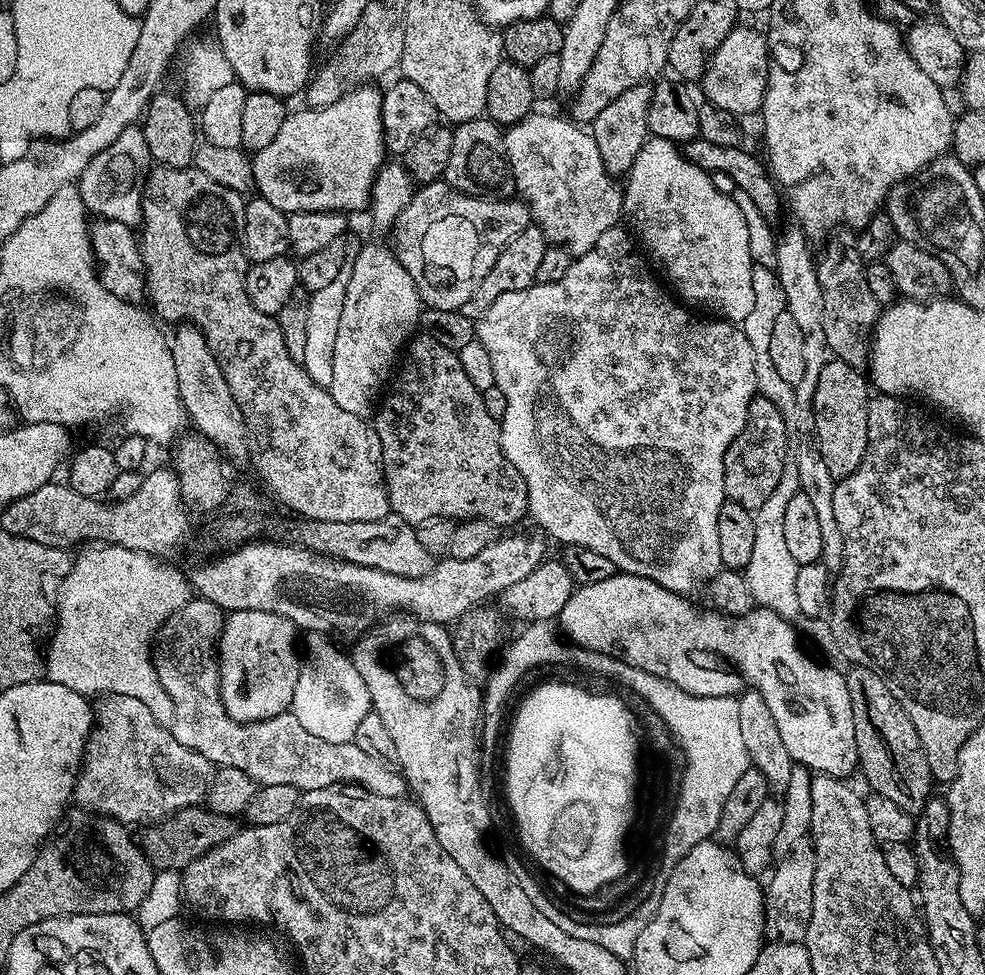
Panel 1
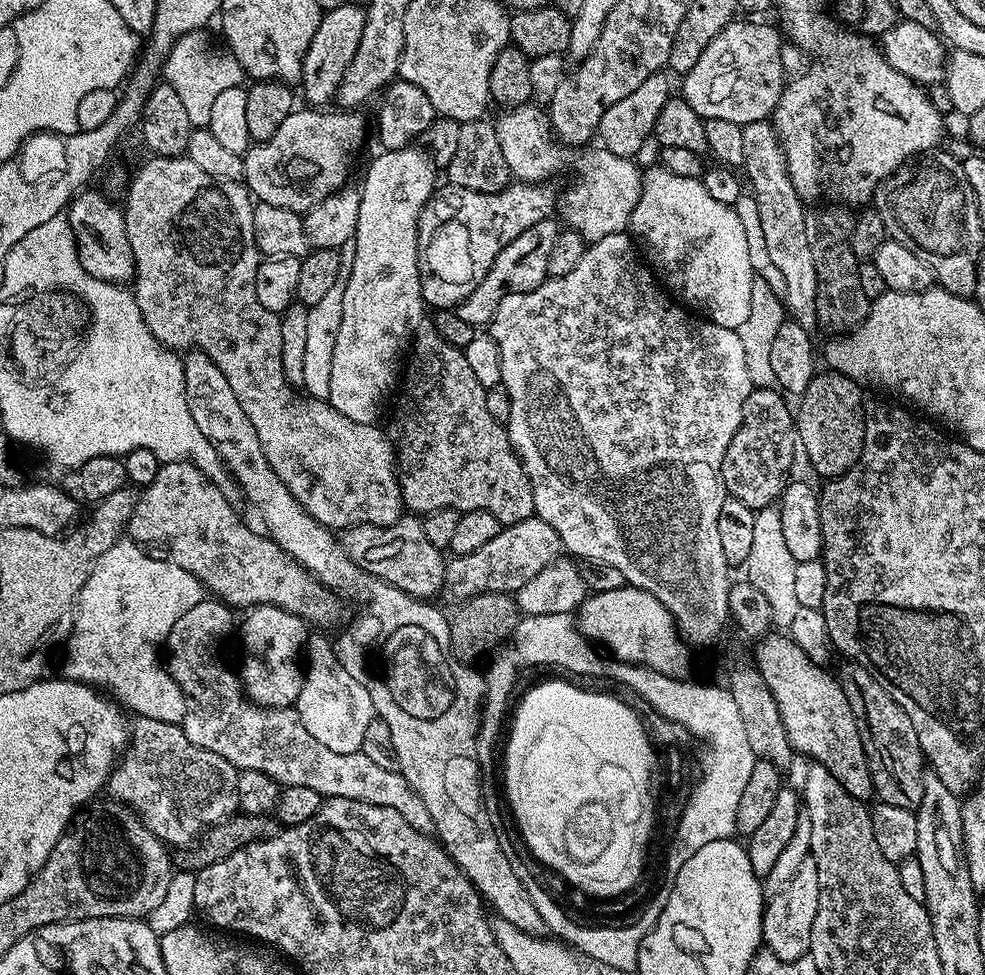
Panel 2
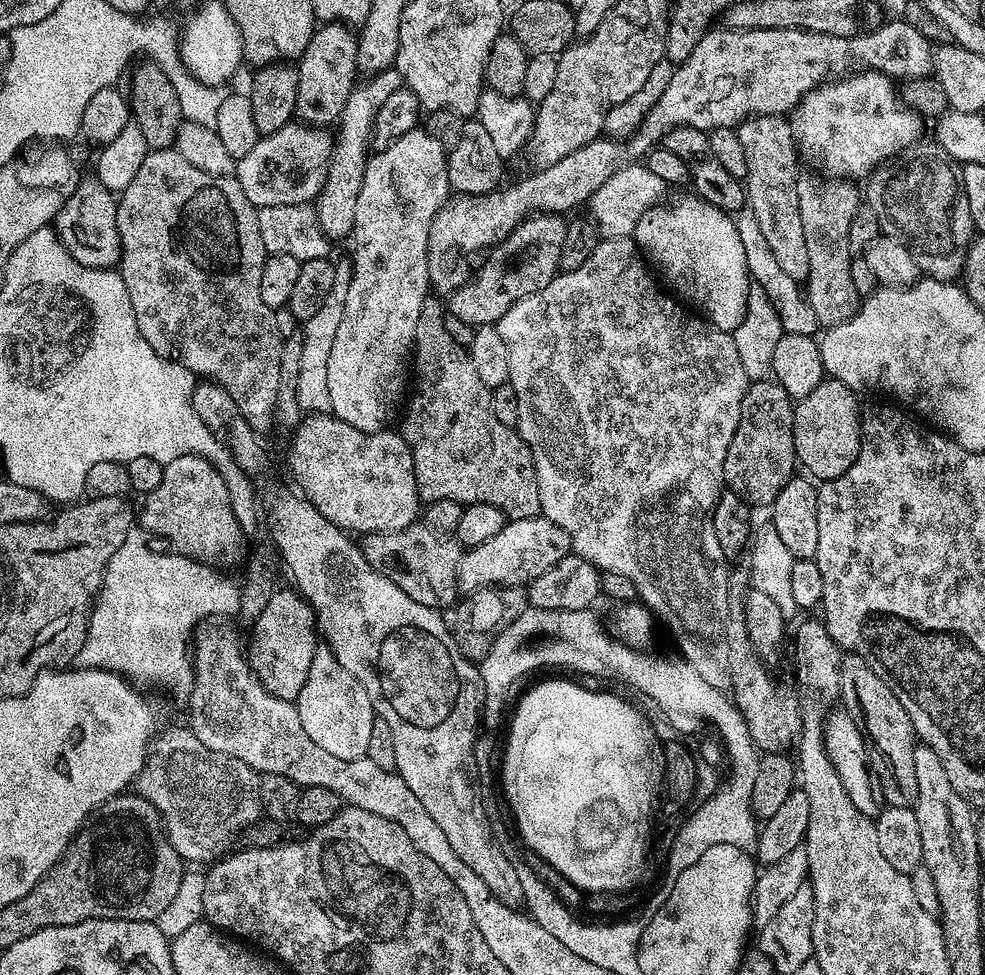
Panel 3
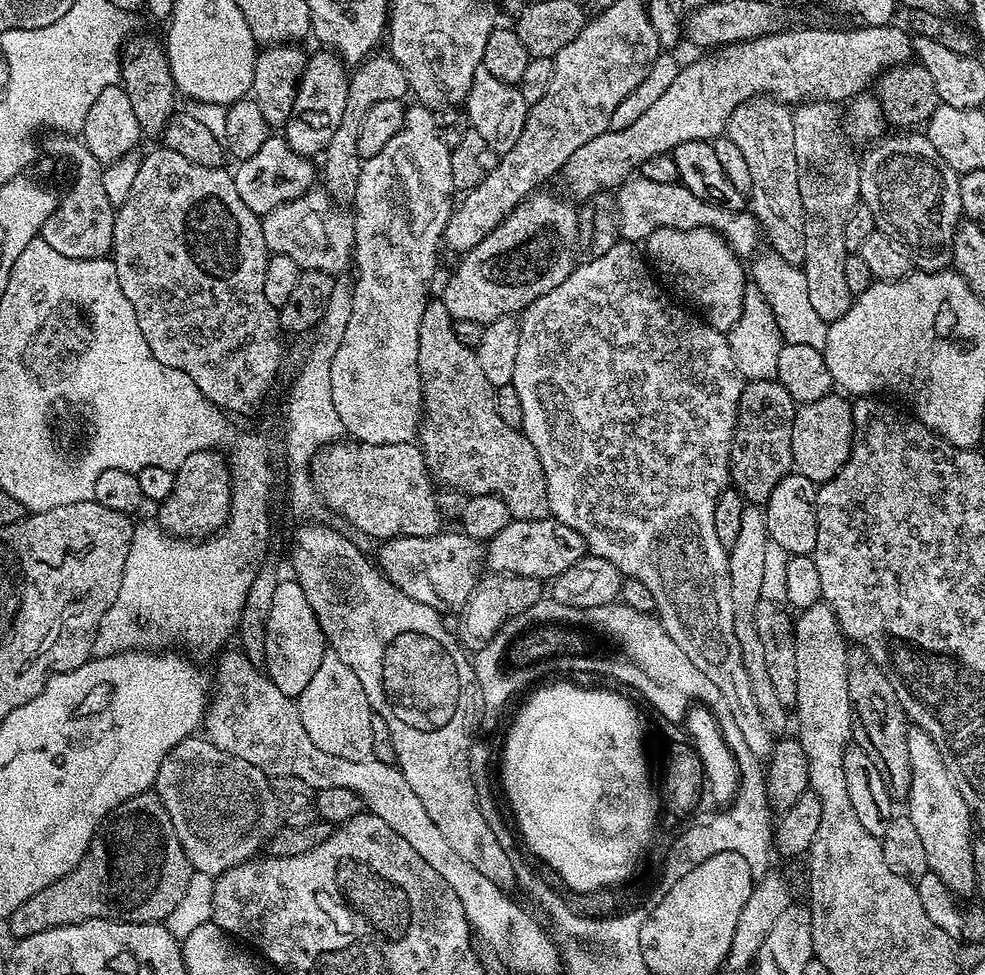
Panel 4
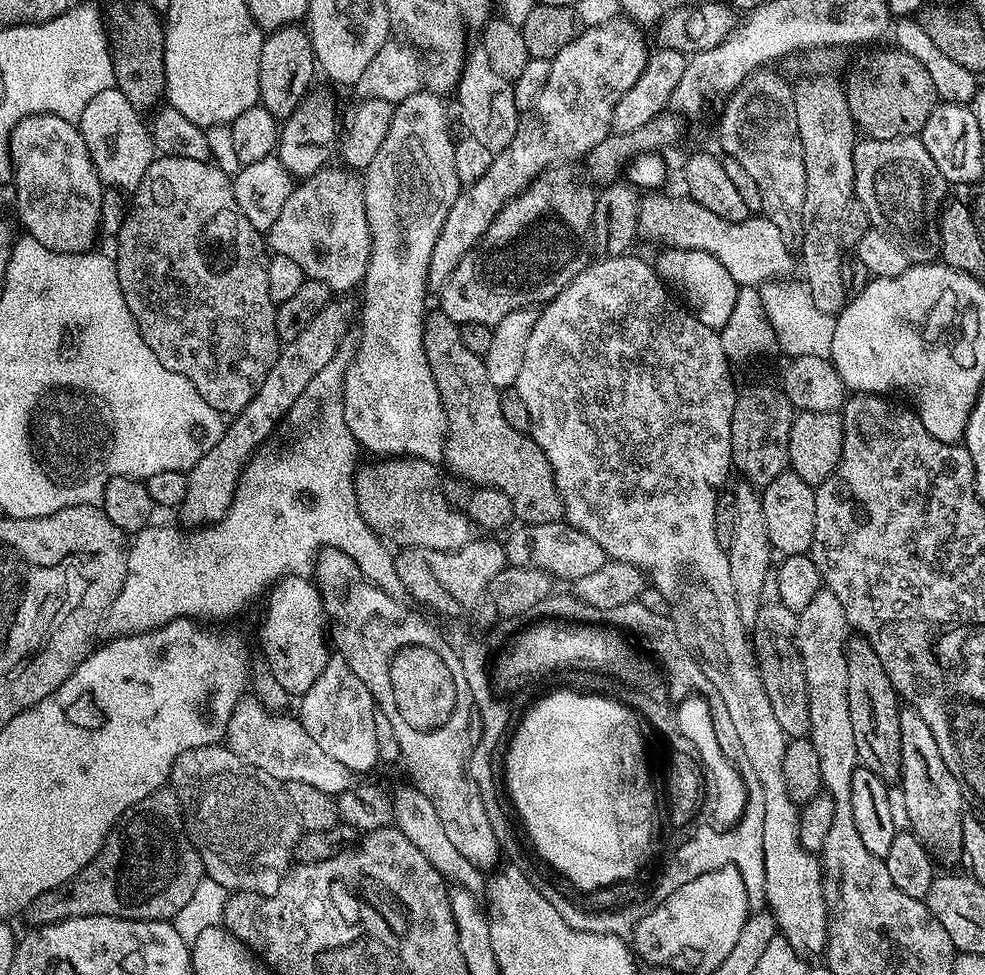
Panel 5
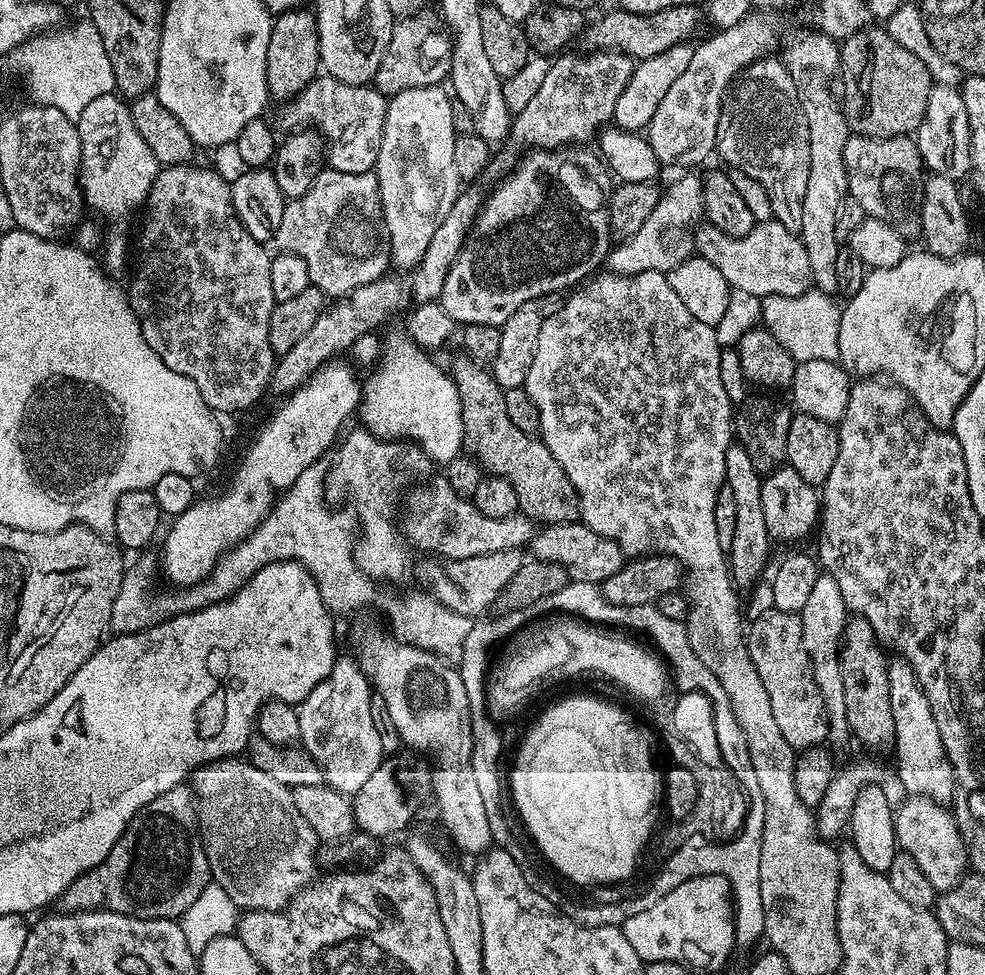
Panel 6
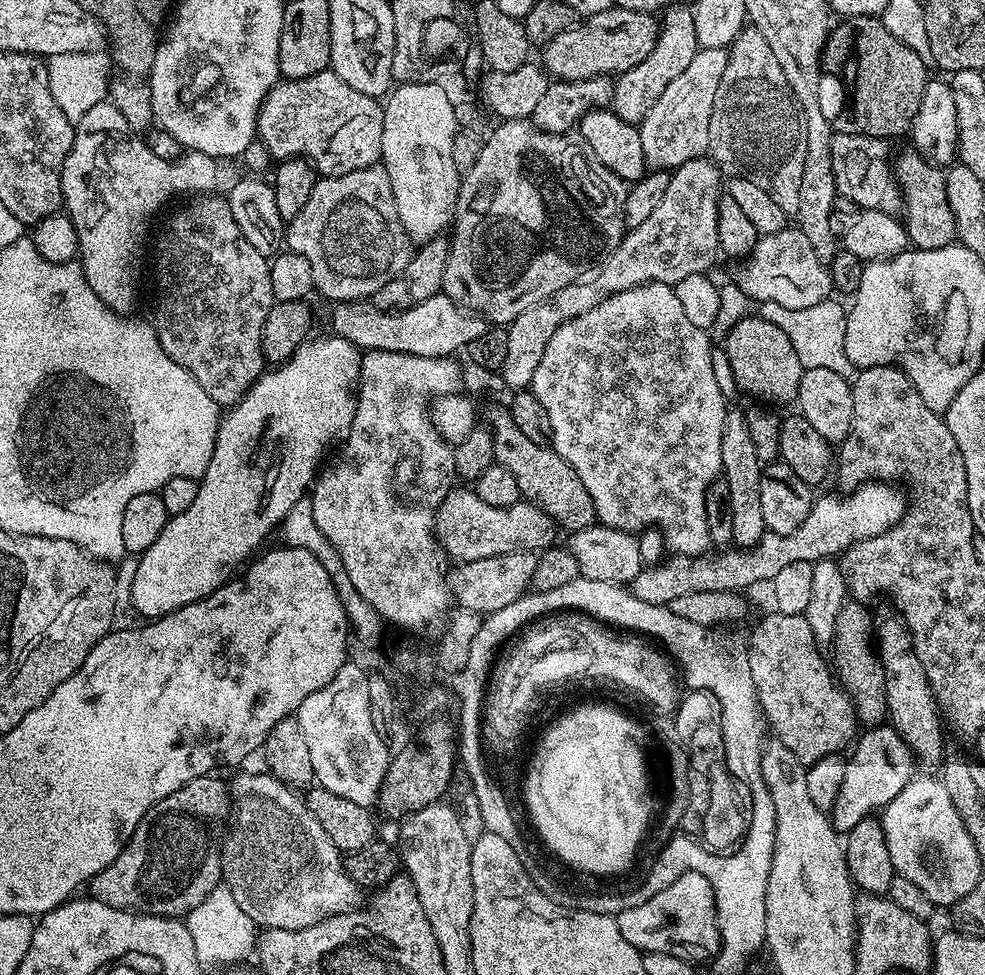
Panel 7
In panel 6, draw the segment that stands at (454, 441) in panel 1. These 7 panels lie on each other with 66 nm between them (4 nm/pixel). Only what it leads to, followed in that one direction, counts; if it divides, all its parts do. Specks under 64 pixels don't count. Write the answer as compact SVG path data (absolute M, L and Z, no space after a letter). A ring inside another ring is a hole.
M471 358L463 359L450 368L450 375L460 387L467 451L475 456L485 473L506 478L506 482L514 486L520 512L537 525L577 523L580 520L580 499L566 476L566 470L558 466L558 458L550 454L543 440L518 430L518 426L510 422L504 389L498 386L491 371Z

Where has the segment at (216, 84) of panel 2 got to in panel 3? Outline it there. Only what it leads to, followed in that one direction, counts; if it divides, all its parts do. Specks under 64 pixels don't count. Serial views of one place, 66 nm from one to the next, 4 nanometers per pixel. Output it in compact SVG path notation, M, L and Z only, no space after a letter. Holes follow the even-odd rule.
M124 13L124 19L133 27L129 33L132 39L132 47L137 54L146 57L151 63L162 67L162 72L166 74L166 78L173 83L174 90L177 91L178 104L182 109L184 118L188 121L201 123L202 126L207 126L214 129L218 115L220 101L223 99L223 93L217 88L201 83L193 77L186 69L179 58L179 29L170 23L164 22L161 13L153 13L135 15Z

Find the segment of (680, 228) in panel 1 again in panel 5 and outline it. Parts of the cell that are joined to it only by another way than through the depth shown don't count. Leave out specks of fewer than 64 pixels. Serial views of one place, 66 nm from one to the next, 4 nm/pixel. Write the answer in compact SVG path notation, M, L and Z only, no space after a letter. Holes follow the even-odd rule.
M665 247L660 261L655 261L654 267L660 273L660 279L678 293L689 312L693 312L702 322L702 326L710 326L717 330L724 328L730 322L730 314L734 311L738 285L726 270L726 266L714 254L704 252L700 248Z

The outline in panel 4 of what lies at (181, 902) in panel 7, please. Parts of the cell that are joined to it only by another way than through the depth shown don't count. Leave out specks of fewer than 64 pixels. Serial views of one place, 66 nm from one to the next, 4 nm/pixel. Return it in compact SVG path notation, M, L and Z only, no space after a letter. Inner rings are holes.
M151 791L138 794L126 802L122 802L96 829L94 838L86 850L86 854L78 866L58 882L50 882L34 898L26 898L18 910L10 914L6 928L19 938L30 934L42 934L42 930L61 928L77 924L83 920L121 920L123 924L154 924L167 921L169 914L178 906L182 894L186 894L186 886L190 884L193 866L186 858L182 846L178 842L178 834L172 825L170 814L166 814L166 806L156 799Z

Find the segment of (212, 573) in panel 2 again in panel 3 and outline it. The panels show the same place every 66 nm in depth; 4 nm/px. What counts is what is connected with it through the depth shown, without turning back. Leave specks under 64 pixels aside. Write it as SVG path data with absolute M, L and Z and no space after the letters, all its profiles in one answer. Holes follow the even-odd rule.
M182 454L182 458L174 458L165 464L162 482L158 484L157 489L147 493L143 500L144 509L141 512L139 509L138 512L139 527L153 537L161 536L168 543L165 545L171 546L181 556L189 556L191 560L213 566L232 564L239 558L240 551L244 548L245 529L241 528L234 514L230 502L230 490L226 490L226 482L222 482L222 474L218 474L218 470L214 470L212 463L204 457Z

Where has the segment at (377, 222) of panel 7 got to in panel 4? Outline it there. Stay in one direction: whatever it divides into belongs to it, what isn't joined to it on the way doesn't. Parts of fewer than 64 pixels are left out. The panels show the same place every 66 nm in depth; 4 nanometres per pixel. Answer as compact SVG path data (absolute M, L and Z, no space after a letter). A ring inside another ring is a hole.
M313 186L298 198L270 210L262 216L262 238L266 238L269 253L286 258L294 258L301 270L322 270L326 274L339 277L353 267L356 247L356 221L347 207L335 203L323 187Z

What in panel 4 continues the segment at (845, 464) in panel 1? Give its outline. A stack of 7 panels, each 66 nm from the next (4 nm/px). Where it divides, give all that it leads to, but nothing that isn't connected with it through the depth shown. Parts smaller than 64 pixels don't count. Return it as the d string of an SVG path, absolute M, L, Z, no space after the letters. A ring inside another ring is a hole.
M840 394L818 398L818 402L797 407L792 427L792 462L795 471L801 472L818 486L826 483L850 458L852 449L852 404Z

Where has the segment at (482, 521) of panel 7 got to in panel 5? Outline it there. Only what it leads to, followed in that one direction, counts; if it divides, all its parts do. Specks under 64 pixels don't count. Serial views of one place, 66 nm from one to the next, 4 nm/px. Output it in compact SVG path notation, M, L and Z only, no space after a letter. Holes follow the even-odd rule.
M390 458L368 468L364 473L355 477L356 504L365 522L370 525L373 532L393 545L400 544L401 549L429 548L443 552L459 552L474 539L474 525L468 519L468 513L457 510L446 500L446 494L441 488L442 475L440 468L431 464L429 460L415 458Z

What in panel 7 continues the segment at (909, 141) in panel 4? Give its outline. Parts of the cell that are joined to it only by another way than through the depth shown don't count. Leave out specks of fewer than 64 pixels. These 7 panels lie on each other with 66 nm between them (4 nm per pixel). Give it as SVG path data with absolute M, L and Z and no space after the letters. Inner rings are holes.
M849 130L841 134L833 135L832 137L832 165L834 166L834 182L836 183L836 190L839 195L850 198L850 202L857 204L861 210L869 208L870 210L882 210L882 214L890 214L891 216L900 216L904 211L904 193L900 190L900 183L896 180L896 174L893 165L890 163L890 156L888 160L888 146L890 146L887 139L880 139L878 137L868 137L860 135L855 130Z

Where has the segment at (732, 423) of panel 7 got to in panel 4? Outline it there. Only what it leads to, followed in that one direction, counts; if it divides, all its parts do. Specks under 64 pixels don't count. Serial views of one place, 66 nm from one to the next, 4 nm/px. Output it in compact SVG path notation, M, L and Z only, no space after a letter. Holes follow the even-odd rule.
M746 506L742 510L742 526L738 526L738 539L734 541L734 546L728 549L728 569L730 570L730 603L734 606L734 634L738 638L738 646L742 650L742 662L746 674L750 674L750 682L754 686L754 702L758 702L758 710L762 710L762 718L768 723L769 729L773 733L779 732L790 724L789 709L779 701L778 693L774 690L774 685L770 682L770 673L766 670L766 657L762 647L762 638L758 638L758 626L756 625L756 615L758 606L762 599L762 577L764 576L764 565L766 546L770 543L768 539L768 527L764 521L764 510L760 506Z

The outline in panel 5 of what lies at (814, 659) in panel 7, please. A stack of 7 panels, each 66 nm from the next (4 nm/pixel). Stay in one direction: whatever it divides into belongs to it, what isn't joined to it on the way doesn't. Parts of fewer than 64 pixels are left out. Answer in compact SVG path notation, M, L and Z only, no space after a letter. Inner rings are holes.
M763 604L758 610L758 618L750 626L750 639L753 651L756 653L756 665L762 674L762 686L766 686L766 698L770 698L770 707L778 718L778 726L782 726L784 735L789 738L804 738L810 729L810 702L806 690L806 670L802 666L802 658L796 645L797 613L786 610L781 604Z

